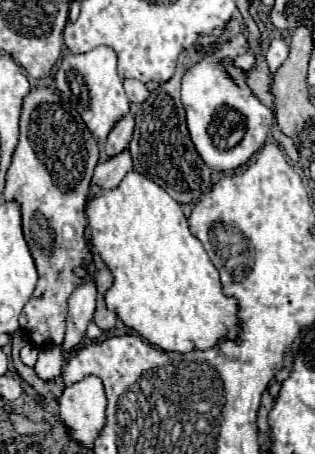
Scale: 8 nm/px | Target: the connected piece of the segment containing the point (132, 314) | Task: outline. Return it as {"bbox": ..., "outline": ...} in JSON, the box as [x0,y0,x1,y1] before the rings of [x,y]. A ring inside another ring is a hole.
{"bbox":[84,171,238,351],"outline":[[[128,171],[122,183],[114,189],[102,189],[92,183],[90,201],[86,203],[84,213],[92,247],[114,275],[114,285],[106,295],[106,307],[114,311],[124,325],[164,351],[210,349],[224,337],[238,337],[236,299],[222,293],[216,267],[208,259],[202,243],[190,233],[182,207],[166,193],[166,189],[138,171]]]}

